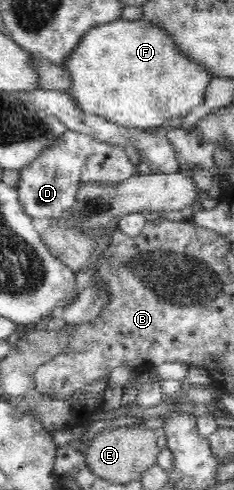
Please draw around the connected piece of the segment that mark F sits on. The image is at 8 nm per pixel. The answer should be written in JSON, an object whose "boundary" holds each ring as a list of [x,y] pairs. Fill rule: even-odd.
{"boundary":[[[118,19],[88,28],[78,40],[78,46],[62,60],[62,69],[70,75],[70,88],[66,93],[72,97],[76,107],[86,114],[100,116],[109,123],[131,131],[149,131],[167,124],[174,116],[188,114],[200,104],[206,86],[213,77],[202,65],[190,61],[172,43],[170,35],[148,21],[140,19],[125,21]]]}

